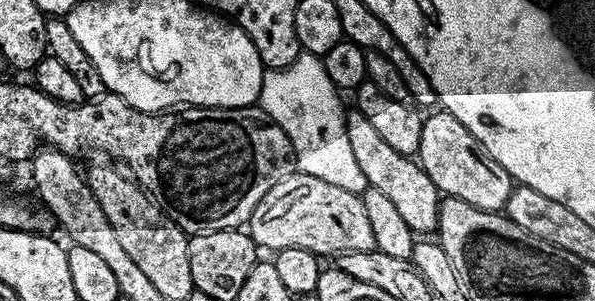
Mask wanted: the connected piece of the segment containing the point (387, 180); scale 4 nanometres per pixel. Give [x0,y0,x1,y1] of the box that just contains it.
[345,108,440,236]

